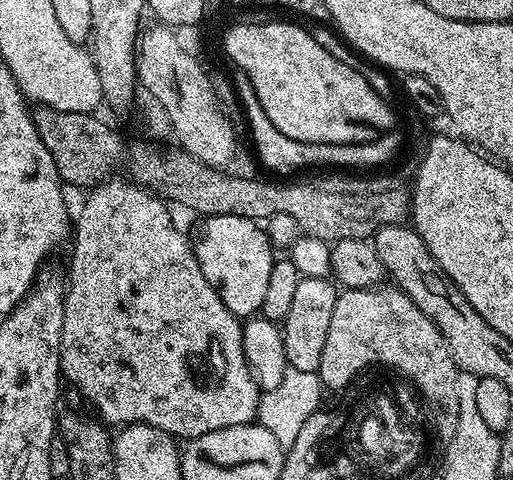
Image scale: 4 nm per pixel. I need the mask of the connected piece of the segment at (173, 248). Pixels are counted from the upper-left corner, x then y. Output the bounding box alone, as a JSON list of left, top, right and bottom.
[59,178,261,441]

